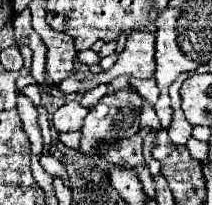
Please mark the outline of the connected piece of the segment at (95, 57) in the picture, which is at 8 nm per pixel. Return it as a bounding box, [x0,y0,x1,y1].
[77,50,101,66]

